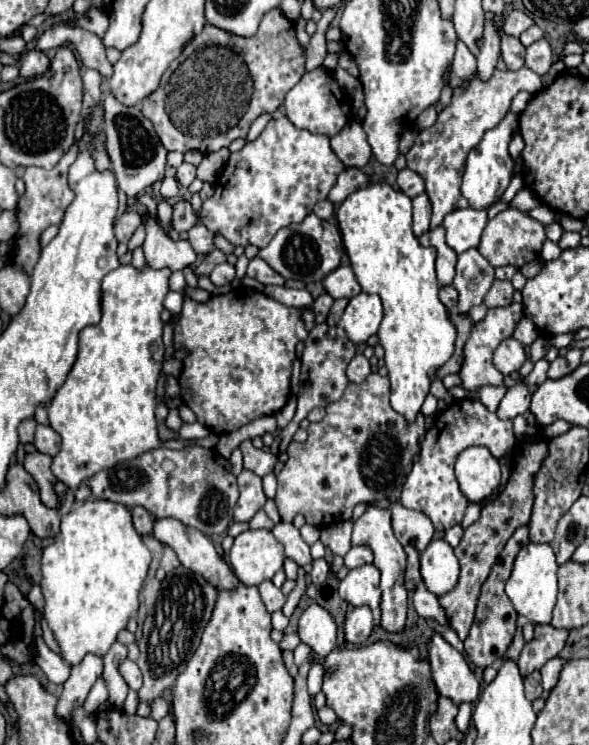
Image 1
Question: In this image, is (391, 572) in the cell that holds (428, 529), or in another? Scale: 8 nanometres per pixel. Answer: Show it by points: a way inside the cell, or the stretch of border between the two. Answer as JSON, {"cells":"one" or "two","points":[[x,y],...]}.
{"cells":"two","points":[[389,509],[389,511],[391,512],[391,525],[395,537],[398,539],[398,542],[400,542],[400,544],[402,544],[402,546],[404,547]]}

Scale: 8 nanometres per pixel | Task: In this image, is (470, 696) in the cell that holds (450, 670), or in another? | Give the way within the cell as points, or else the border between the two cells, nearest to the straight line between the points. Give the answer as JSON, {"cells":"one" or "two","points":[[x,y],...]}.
{"cells":"one","points":[[468,688]]}

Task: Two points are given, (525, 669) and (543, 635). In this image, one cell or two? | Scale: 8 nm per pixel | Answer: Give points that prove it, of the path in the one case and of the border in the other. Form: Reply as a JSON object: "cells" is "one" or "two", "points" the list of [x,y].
{"cells":"one","points":[[540,655]]}

